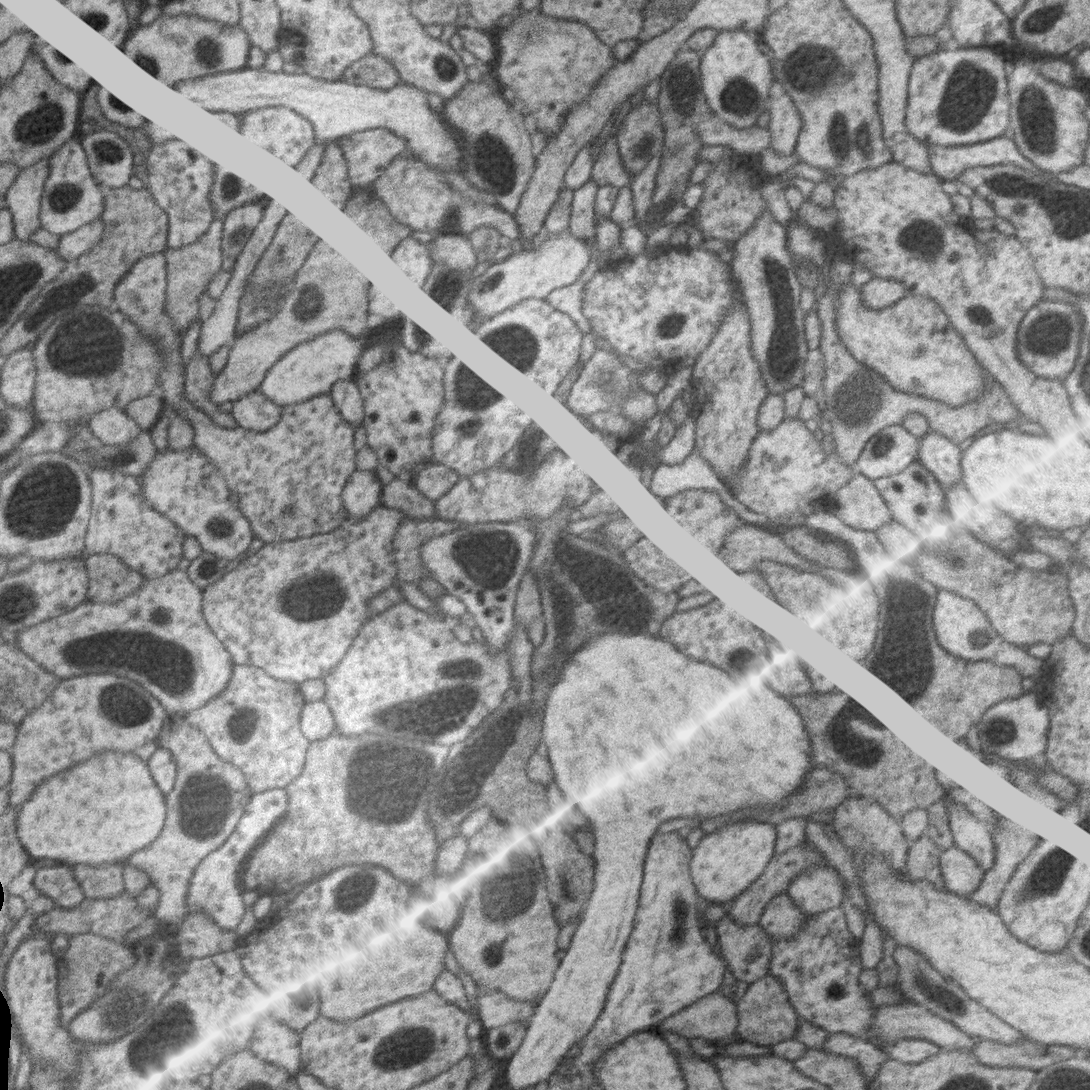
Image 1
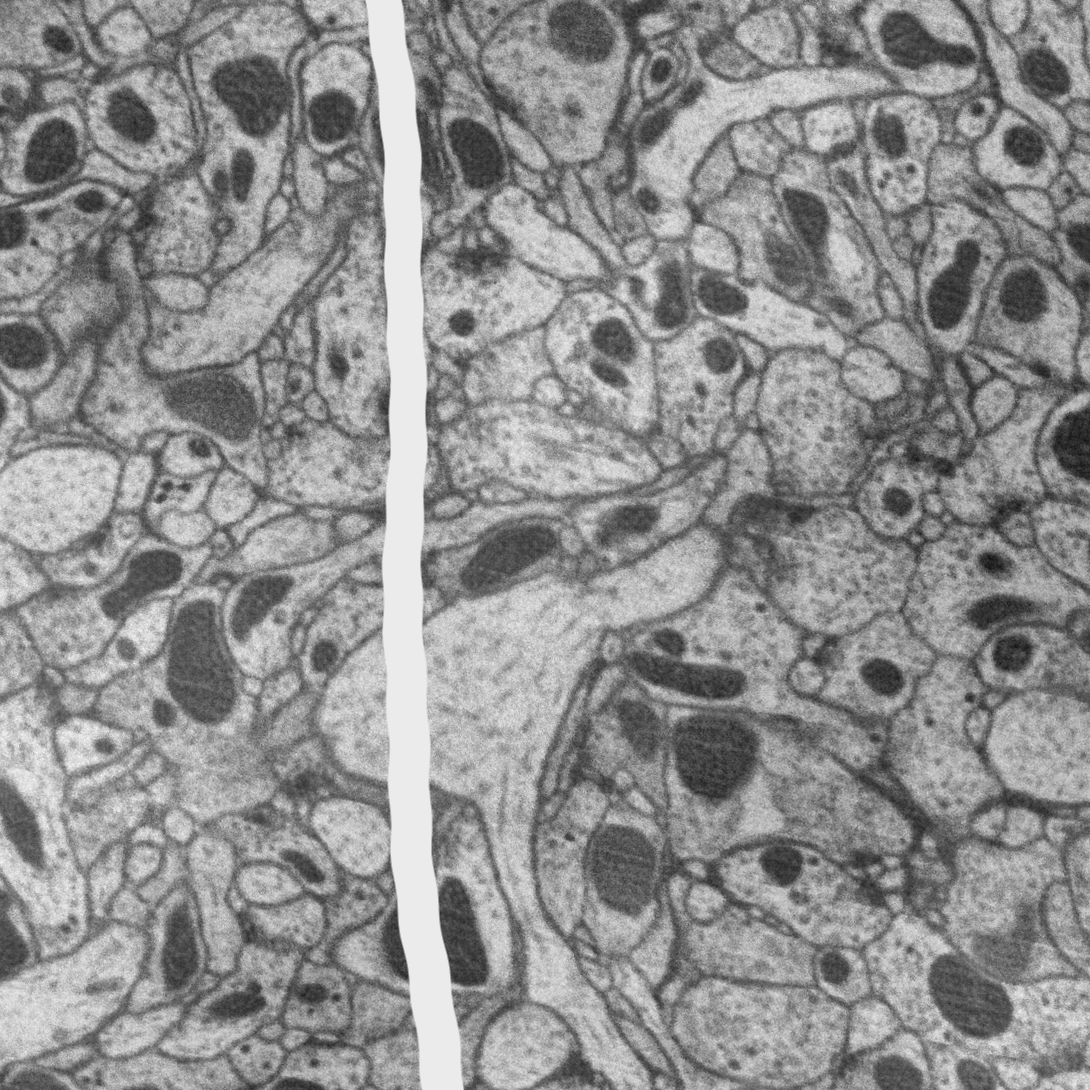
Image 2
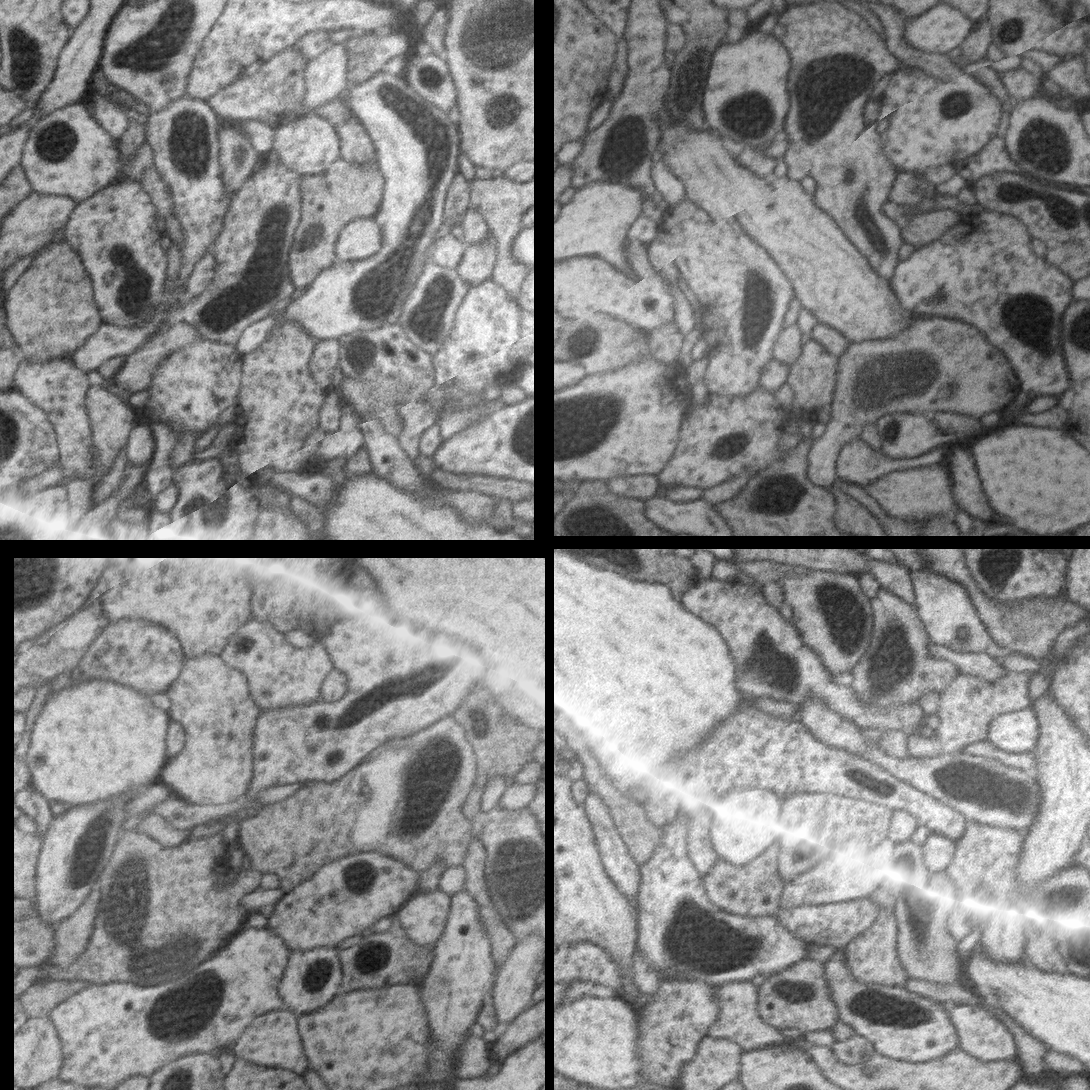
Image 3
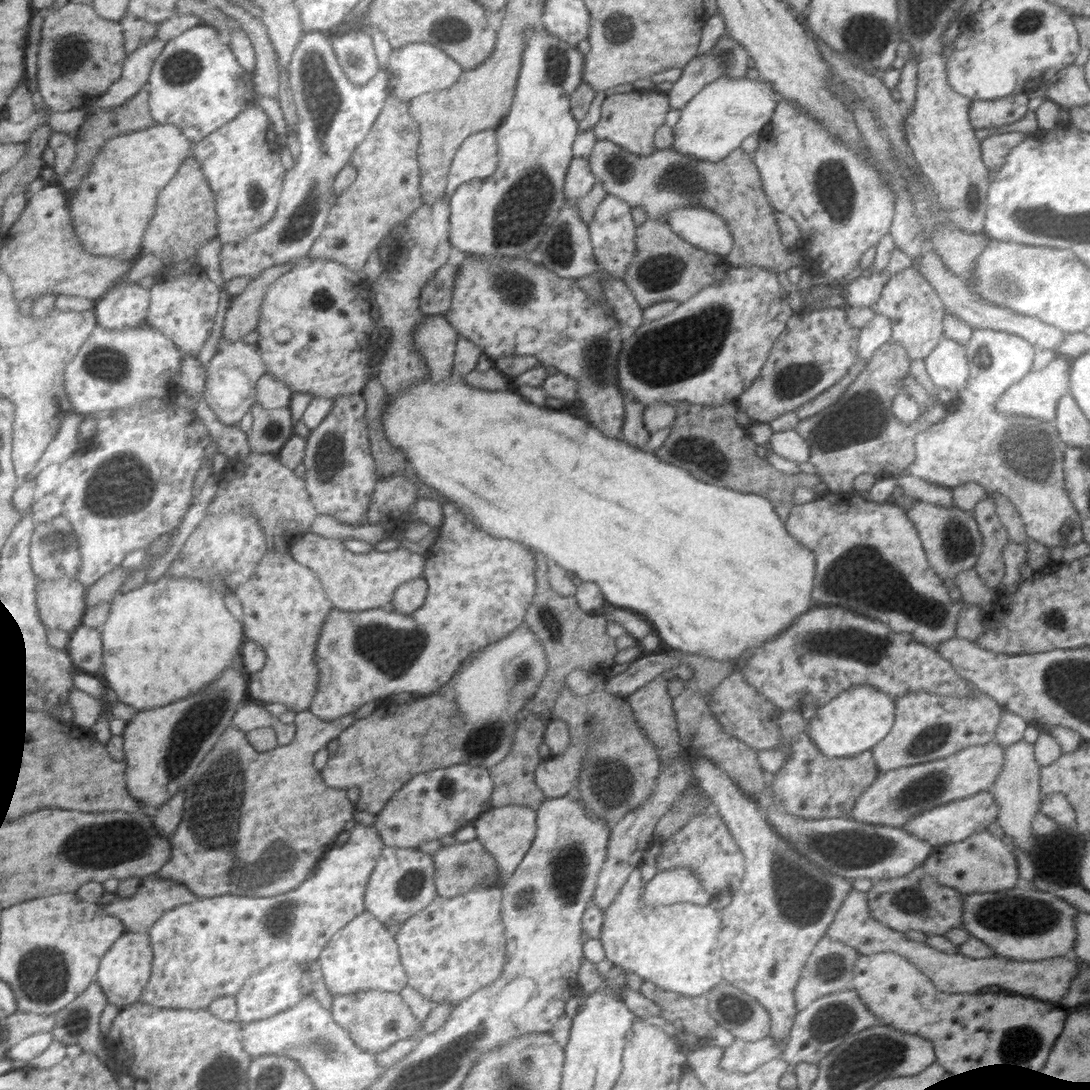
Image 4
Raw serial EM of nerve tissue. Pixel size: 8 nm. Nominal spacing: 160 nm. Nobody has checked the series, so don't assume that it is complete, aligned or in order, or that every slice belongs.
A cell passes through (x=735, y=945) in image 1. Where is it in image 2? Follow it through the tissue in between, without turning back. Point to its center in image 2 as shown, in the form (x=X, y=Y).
(x=359, y=900)

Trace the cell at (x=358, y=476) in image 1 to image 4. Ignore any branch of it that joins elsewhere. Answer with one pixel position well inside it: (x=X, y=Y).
(x=435, y=338)

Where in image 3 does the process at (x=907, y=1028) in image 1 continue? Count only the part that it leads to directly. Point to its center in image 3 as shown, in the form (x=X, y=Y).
(x=981, y=1035)

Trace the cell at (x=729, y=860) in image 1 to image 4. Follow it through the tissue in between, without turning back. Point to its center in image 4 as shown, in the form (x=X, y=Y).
(x=861, y=718)

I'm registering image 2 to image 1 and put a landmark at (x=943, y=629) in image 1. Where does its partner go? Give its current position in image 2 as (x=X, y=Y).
(x=168, y=647)

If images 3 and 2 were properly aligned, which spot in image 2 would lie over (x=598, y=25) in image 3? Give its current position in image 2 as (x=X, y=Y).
(x=501, y=31)

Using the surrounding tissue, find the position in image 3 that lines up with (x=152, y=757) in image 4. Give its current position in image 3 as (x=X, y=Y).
(x=69, y=839)

